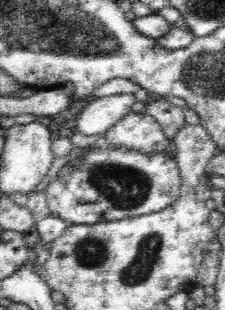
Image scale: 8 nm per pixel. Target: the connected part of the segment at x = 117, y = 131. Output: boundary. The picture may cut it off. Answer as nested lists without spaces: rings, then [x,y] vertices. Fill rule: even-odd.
[[[131,111],[126,117],[123,117],[112,128],[103,133],[102,140],[104,140],[105,145],[117,145],[121,143],[121,146],[134,147],[134,149],[141,149],[142,151],[148,151],[148,153],[157,151],[166,156],[169,156],[168,146],[173,141],[156,125],[155,119],[144,111],[141,113]]]

